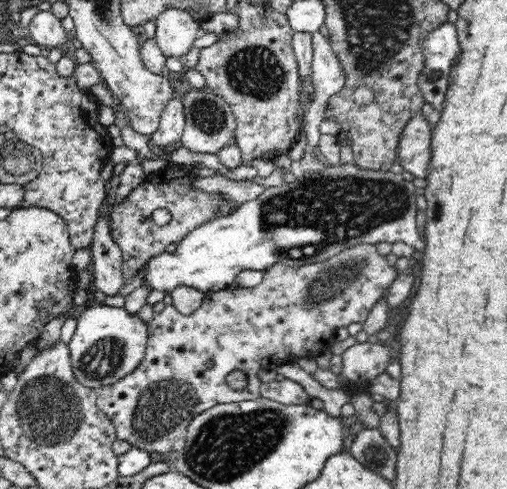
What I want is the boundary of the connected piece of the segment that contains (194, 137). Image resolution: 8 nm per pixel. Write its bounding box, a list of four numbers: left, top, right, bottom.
[179,86,236,154]

